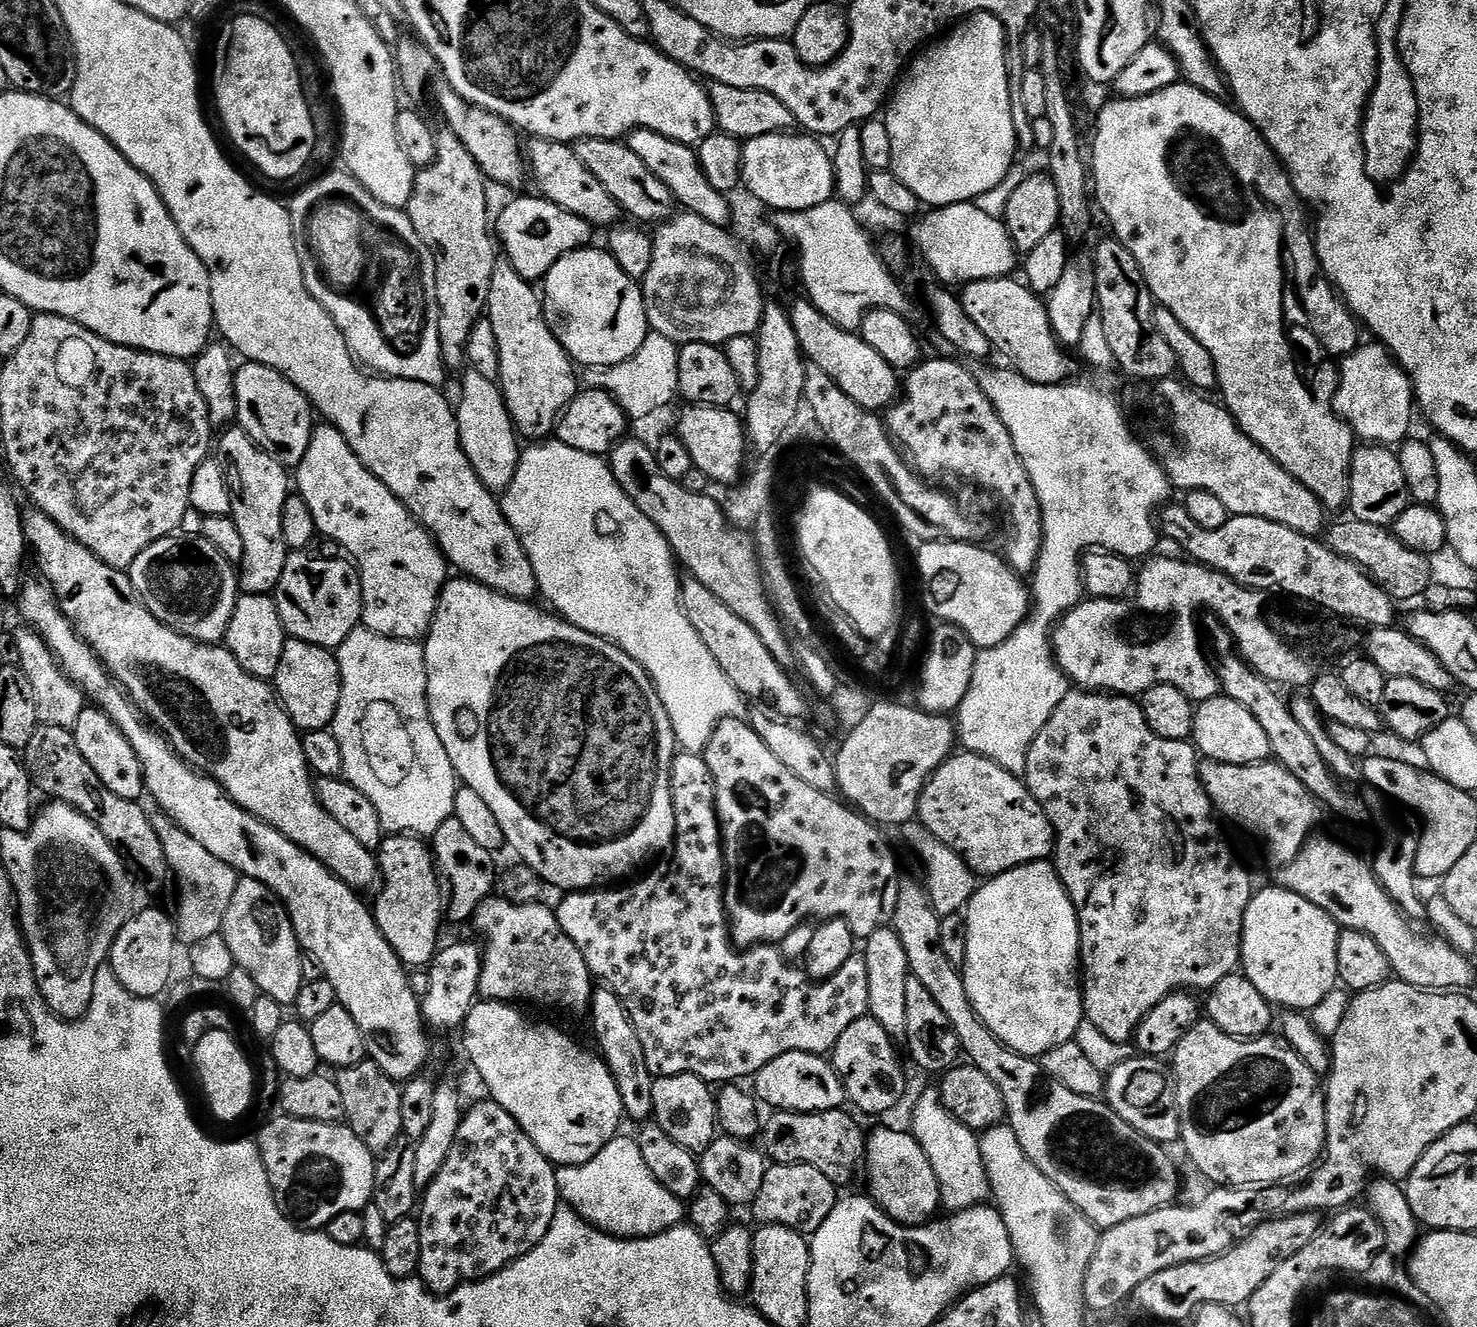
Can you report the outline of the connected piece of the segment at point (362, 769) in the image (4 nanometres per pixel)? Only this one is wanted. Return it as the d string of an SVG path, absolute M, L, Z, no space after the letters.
M366 627L356 628L342 642L335 653L340 664L340 685L342 694L338 702L336 717L332 720L330 731L338 738L338 746L342 746L342 762L344 763L343 779L353 784L374 806L380 814L380 821L388 834L411 834L421 838L430 838L454 814L458 777L456 767L450 762L450 754L446 754L446 746L442 746L442 738L438 738L438 730L432 725L432 716L428 713L428 671L424 665L424 649L415 640L395 640L389 636L380 636Z

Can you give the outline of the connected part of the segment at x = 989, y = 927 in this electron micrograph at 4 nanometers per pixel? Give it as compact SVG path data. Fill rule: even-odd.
M1035 860L1029 864L1018 866L1014 870L1006 870L1002 874L985 879L977 887L975 894L966 905L966 919L968 922L968 933L966 934L966 958L962 965L964 973L964 985L966 994L982 1022L989 1030L1000 1039L1003 1044L1010 1046L1018 1054L1041 1058L1048 1051L1063 1043L1071 1041L1075 1037L1078 1026L1085 1019L1084 994L1082 991L1082 976L1078 969L1080 962L1080 920L1076 916L1076 908L1072 904L1068 892L1064 889L1064 883L1060 881L1056 873L1055 863L1048 860Z

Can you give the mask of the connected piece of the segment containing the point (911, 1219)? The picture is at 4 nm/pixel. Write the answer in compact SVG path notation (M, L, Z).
M880 1128L876 1133L869 1135L866 1140L866 1173L868 1172L868 1188L871 1199L875 1200L878 1207L891 1217L908 1227L919 1227L931 1221L934 1213L941 1207L938 1182L934 1177L933 1166L927 1158L921 1144L914 1139L909 1131L894 1130L892 1128Z

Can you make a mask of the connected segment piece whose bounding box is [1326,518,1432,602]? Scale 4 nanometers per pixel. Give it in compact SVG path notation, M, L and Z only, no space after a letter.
M1353 518L1340 522L1327 529L1326 542L1336 553L1350 558L1392 596L1403 602L1422 595L1431 585L1431 564L1429 557L1397 539L1389 527L1362 522Z

